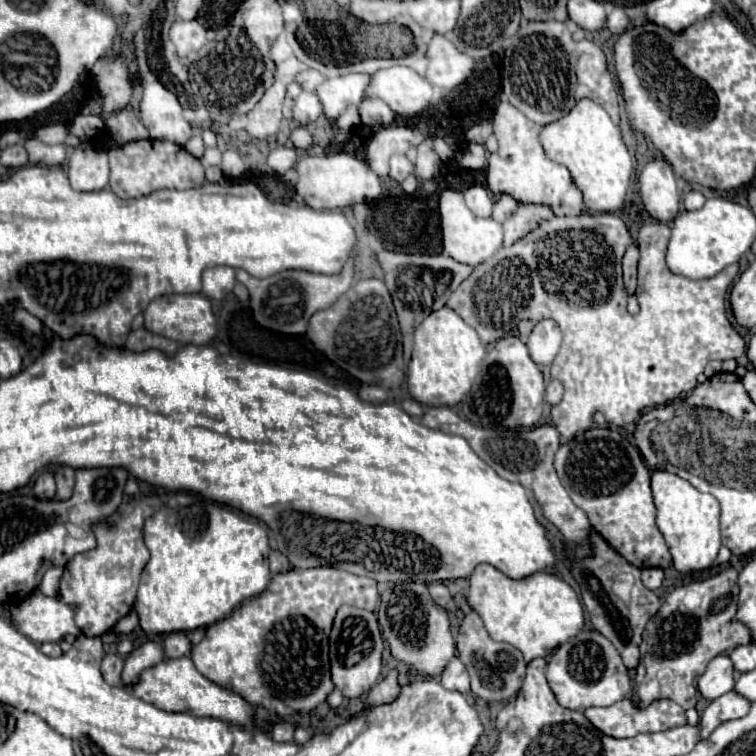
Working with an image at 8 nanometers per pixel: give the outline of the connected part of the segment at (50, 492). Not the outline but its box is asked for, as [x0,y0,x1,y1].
[34,473,56,501]

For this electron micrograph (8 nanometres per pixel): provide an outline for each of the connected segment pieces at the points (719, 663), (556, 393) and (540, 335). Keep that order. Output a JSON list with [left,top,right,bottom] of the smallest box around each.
[[698,655,734,699],[546,379,564,405],[528,319,562,367]]

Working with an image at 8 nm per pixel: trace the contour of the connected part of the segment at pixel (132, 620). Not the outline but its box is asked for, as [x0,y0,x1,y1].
[114,611,138,635]

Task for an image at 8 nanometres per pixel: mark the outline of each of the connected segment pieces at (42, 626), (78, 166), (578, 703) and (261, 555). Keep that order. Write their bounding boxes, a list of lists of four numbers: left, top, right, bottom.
[[10,591,80,643],[68,147,108,191],[546,631,632,711],[134,491,270,635]]

